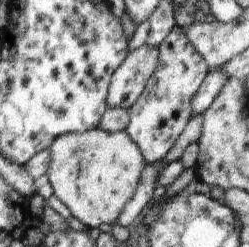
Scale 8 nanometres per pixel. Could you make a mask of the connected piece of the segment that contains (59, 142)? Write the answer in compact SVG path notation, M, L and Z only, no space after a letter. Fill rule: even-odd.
M93 128L83 133L60 135L50 147L47 177L53 195L88 229L101 223L114 225L121 210L133 197L143 168L147 166L139 147L127 132L109 133Z

